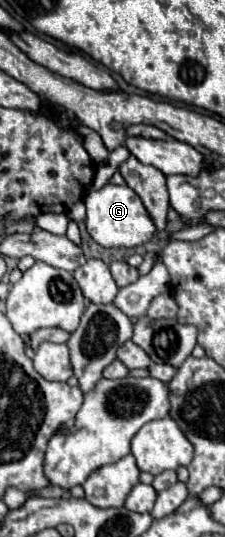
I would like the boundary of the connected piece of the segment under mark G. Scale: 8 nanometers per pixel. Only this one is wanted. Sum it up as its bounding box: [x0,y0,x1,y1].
[85,185,155,247]

